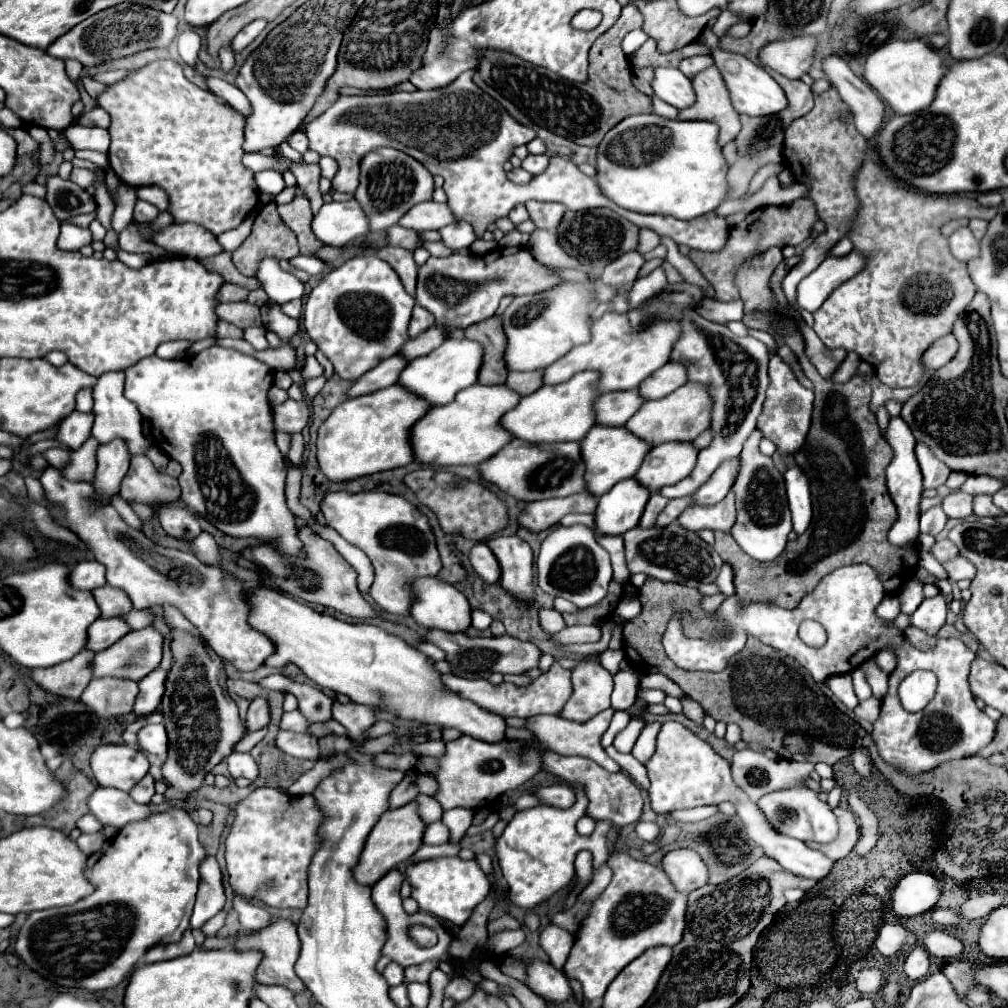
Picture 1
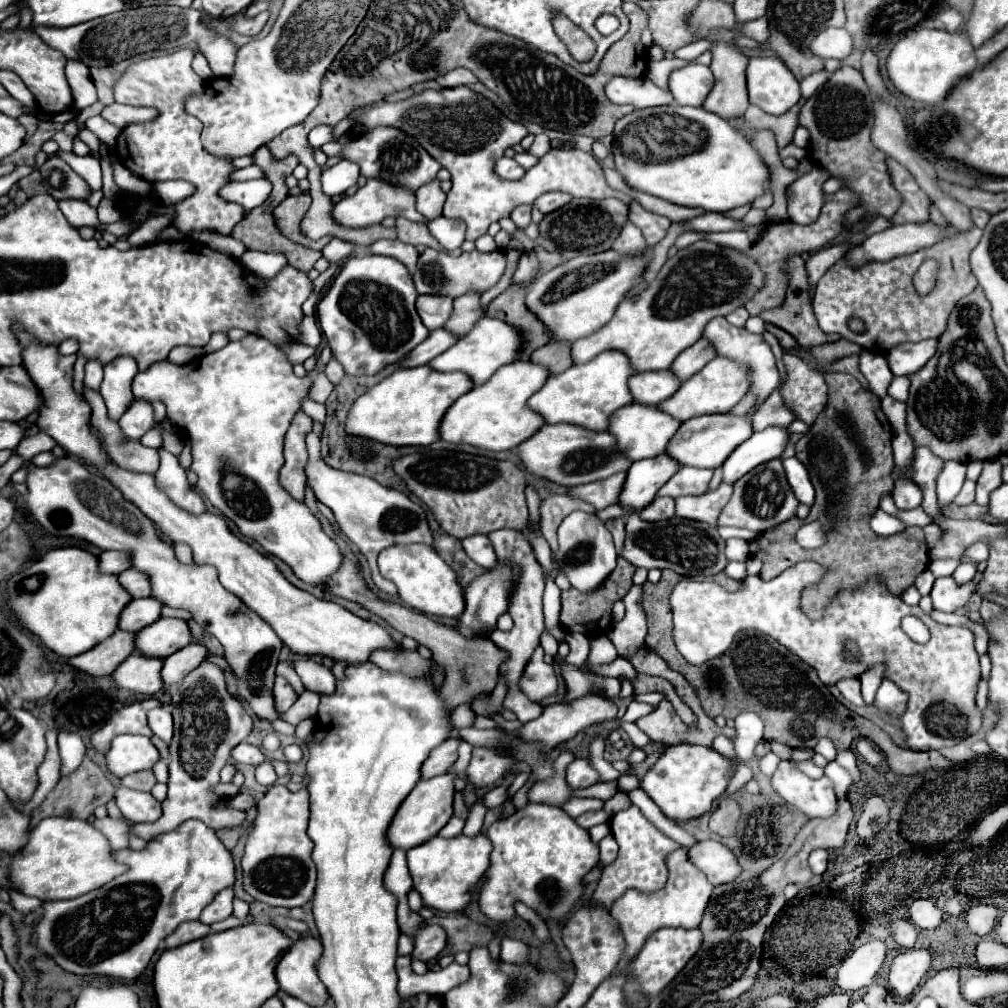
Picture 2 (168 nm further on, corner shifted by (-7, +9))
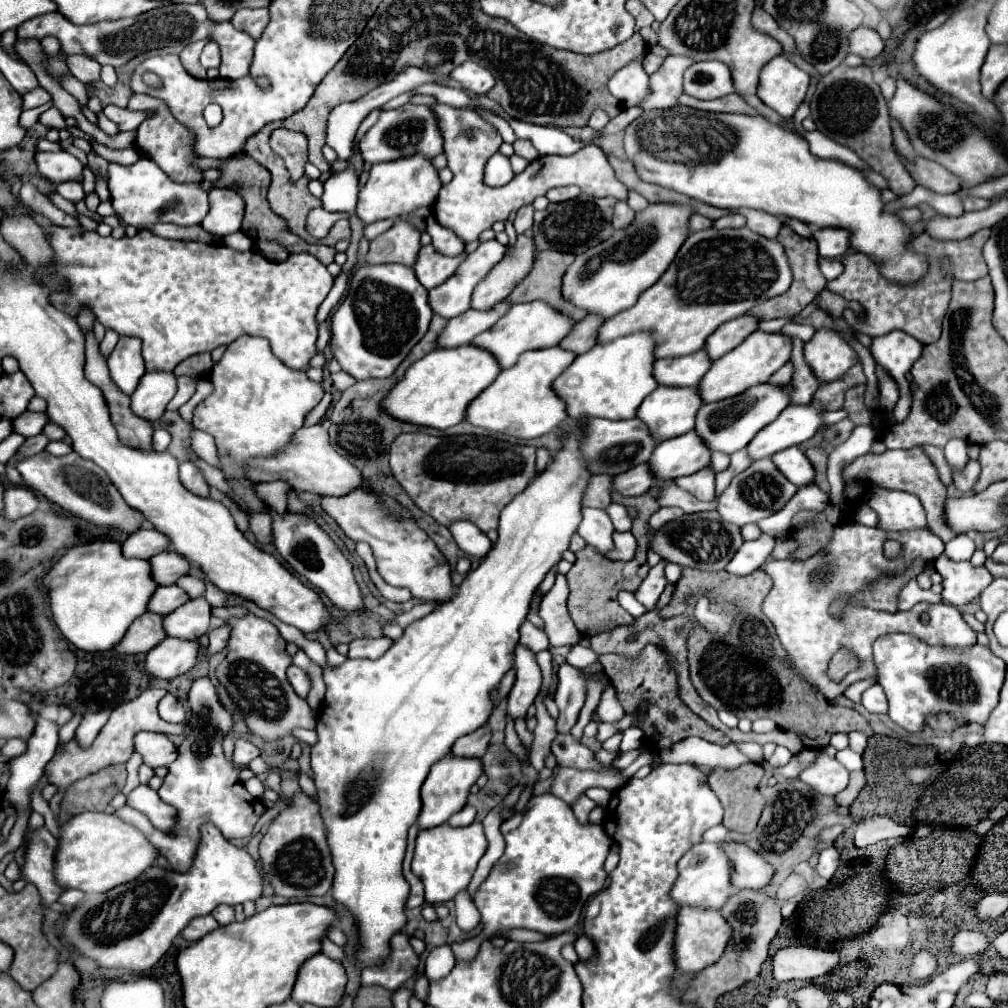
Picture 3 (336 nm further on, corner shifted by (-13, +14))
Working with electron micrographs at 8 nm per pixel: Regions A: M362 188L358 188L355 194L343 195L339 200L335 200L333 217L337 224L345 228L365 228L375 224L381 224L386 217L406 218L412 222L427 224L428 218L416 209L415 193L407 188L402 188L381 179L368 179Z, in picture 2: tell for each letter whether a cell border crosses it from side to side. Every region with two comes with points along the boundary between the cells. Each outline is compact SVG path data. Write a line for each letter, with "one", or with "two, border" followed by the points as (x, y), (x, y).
A: one

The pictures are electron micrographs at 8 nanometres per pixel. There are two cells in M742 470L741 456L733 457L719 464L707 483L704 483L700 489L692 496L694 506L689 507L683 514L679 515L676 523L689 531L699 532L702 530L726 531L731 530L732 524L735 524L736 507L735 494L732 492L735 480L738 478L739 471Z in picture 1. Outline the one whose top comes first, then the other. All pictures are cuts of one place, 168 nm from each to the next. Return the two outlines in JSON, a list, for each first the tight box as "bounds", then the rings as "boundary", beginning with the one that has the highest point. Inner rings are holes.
[{"bounds":[692,456,742,506],"boundary":[[[741,456],[733,457],[719,464],[707,483],[692,496],[694,505],[711,506],[723,500],[727,494],[732,492],[739,471],[742,470]]]},{"bounds":[676,492,736,532],"boundary":[[[730,492],[716,505],[694,505],[683,511],[676,519],[679,526],[689,531],[699,532],[702,530],[726,531],[731,530],[735,524],[736,507],[735,494]]]}]

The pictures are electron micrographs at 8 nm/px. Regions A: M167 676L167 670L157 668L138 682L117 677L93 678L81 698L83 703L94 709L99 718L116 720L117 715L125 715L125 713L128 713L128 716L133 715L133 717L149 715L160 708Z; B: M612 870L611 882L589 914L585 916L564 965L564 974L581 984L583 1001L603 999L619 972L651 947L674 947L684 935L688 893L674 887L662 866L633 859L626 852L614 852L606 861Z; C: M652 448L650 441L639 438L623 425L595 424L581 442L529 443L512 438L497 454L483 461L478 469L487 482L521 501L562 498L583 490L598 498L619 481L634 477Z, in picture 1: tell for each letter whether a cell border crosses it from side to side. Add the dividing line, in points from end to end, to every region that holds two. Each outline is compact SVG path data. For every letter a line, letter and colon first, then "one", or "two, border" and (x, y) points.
A: two, border (138, 682), (138, 695), (131, 710), (132, 714)
B: one
C: two, border (580, 442), (580, 455), (585, 465), (583, 478), (586, 489)

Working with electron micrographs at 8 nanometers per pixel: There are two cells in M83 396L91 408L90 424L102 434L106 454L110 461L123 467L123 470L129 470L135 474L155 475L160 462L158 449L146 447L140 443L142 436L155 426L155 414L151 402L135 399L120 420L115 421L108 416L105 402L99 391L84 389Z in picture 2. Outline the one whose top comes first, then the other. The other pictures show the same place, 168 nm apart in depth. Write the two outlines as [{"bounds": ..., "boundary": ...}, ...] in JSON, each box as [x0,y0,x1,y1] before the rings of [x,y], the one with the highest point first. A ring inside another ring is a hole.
[{"bounds":[83,389,160,475],"boundary":[[[84,389],[83,396],[91,408],[90,424],[102,434],[110,461],[135,474],[155,475],[160,462],[158,449],[143,446],[140,441],[124,439],[118,421],[108,416],[99,391]]]},{"bounds":[117,399,155,441],"boundary":[[[135,399],[120,420],[117,420],[124,439],[140,441],[142,436],[155,426],[154,415],[151,402]]]}]

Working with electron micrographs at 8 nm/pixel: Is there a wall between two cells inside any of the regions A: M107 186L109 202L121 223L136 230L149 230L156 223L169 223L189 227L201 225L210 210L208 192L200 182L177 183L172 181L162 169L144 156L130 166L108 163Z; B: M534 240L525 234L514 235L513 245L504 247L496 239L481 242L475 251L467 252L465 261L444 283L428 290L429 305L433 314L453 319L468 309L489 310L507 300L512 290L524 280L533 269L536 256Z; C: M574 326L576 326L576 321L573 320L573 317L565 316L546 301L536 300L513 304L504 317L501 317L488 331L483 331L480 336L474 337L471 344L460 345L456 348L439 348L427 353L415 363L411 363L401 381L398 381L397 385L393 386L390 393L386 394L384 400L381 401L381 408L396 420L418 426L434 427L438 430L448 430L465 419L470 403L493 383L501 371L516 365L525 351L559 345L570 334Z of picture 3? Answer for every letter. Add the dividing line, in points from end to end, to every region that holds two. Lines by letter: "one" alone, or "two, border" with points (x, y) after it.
A: one
B: two, border (508, 247), (503, 257), (473, 289), (470, 301), (471, 308)
C: two, border (470, 344), (475, 344), (488, 350), (502, 370)

